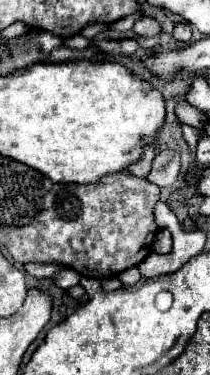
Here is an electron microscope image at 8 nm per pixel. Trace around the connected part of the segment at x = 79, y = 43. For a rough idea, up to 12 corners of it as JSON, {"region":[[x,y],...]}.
{"region":[[81,34],[65,39],[64,44],[71,49],[81,50],[92,45]]}

